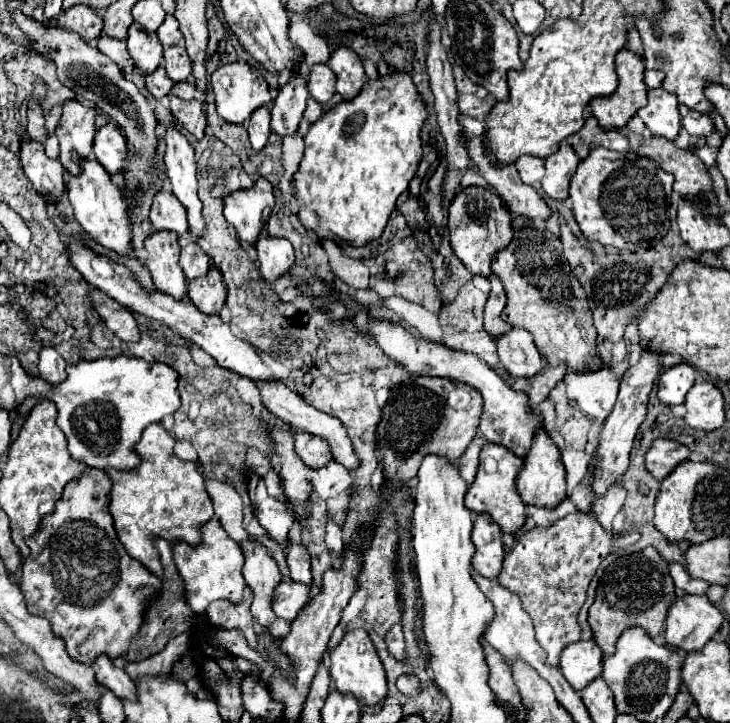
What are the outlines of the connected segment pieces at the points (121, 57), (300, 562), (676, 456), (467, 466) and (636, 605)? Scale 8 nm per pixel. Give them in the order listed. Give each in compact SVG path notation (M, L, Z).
M100 36L98 40L96 40L96 48L102 52L102 54L106 54L112 62L116 62L122 70L126 68L126 66L130 66L130 54L128 54L128 50L126 50L126 42L124 40L116 40L116 38L110 38L110 36Z
M290 542L286 546L286 558L288 558L288 568L290 576L296 582L304 582L312 586L312 572L310 572L310 556L302 544Z
M658 438L652 442L650 450L646 452L646 468L656 480L662 480L668 476L668 472L672 472L676 464L684 462L688 456L690 450L678 440Z
M478 434L472 444L466 448L466 452L460 456L458 460L458 472L460 476L464 478L466 486L472 484L472 480L476 478L476 472L478 472L478 454L482 450L482 436Z
M648 546L640 552L620 556L602 574L596 588L596 600L588 610L588 624L602 652L606 656L614 654L614 644L628 626L642 626L650 636L660 634L668 606L674 602L674 598L676 594L668 572L668 562L656 552L656 548Z

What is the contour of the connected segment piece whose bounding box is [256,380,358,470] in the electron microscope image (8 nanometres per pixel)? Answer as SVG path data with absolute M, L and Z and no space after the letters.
M258 380L256 386L258 386L260 394L262 394L262 404L274 416L278 416L280 420L288 422L294 430L304 430L308 434L314 434L314 436L324 438L328 442L328 446L330 446L330 452L332 452L334 460L340 462L344 468L352 470L352 468L358 466L358 458L356 458L356 454L352 450L352 442L350 442L348 434L346 434L346 428L342 426L342 422L338 418L332 418L332 416L328 416L328 414L312 408L300 394L296 394L294 390L288 390L288 386L282 380L266 380L264 384L260 384L260 380Z

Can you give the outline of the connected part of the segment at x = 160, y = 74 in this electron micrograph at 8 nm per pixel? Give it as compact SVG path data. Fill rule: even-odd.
M162 66L156 68L154 74L148 74L148 76L146 76L146 88L148 88L148 92L150 92L156 100L160 100L162 96L166 96L166 94L170 92L172 84L174 84L174 82L166 76L166 70L164 70Z

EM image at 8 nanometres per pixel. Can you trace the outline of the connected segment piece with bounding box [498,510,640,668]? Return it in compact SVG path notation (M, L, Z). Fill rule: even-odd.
M576 510L574 514L568 514L566 518L554 522L550 528L534 528L534 530L522 534L518 538L518 544L506 554L502 572L498 576L498 582L504 588L508 588L510 592L514 592L522 600L522 608L530 614L530 618L534 622L536 640L546 650L550 666L556 668L558 660L560 660L560 652L568 644L580 640L578 610L582 608L582 604L586 600L588 584L590 584L590 580L592 580L598 564L602 562L602 558L606 558L610 554L610 550L618 550L618 548L634 544L638 538L640 538L638 532L628 532L628 534L622 534L618 538L616 534L606 532L590 514L584 514L584 512Z

